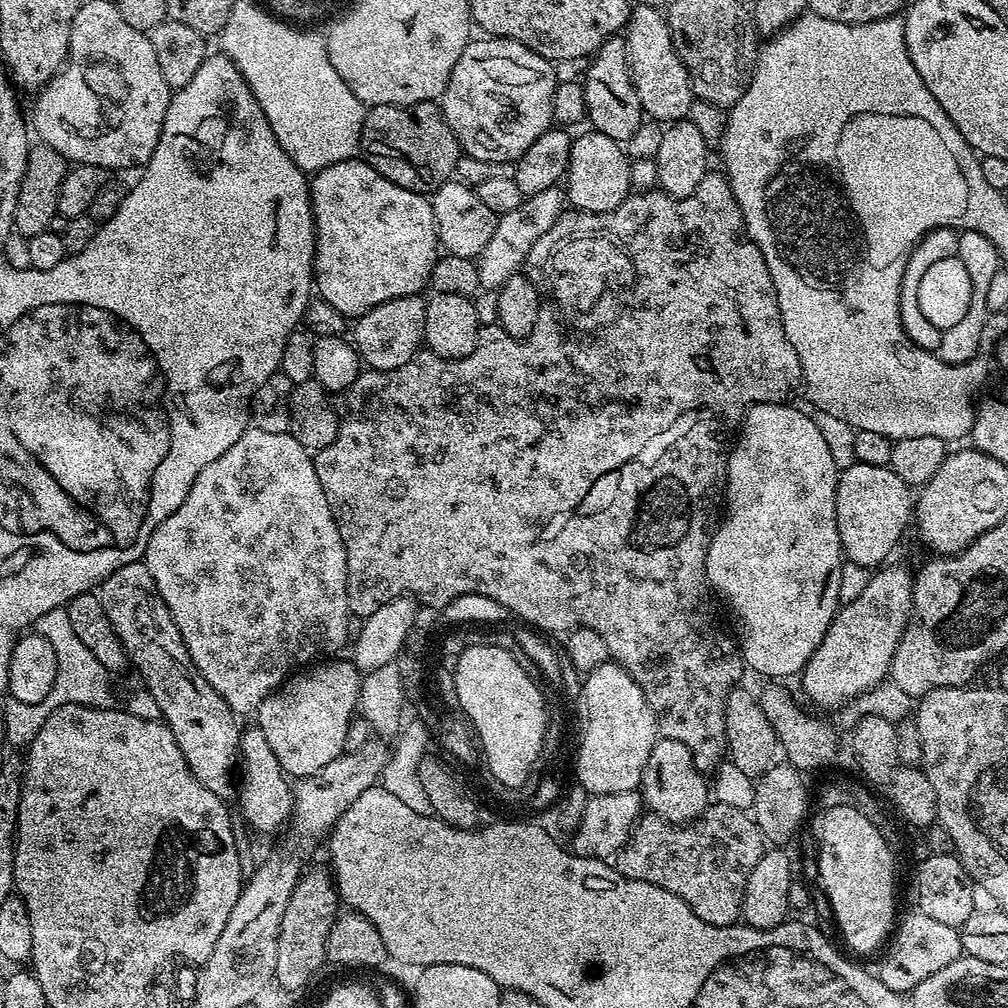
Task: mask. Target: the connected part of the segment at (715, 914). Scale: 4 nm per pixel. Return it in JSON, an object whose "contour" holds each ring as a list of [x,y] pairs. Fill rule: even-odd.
{"contour":[[[712,802],[690,824],[669,824],[655,814],[641,815],[631,836],[616,853],[614,866],[628,880],[650,882],[662,890],[670,890],[670,894],[682,898],[682,902],[686,902],[686,906],[690,906],[690,910],[694,910],[702,922],[726,926],[741,919],[741,896],[747,878],[765,851],[765,838],[748,812]]]}

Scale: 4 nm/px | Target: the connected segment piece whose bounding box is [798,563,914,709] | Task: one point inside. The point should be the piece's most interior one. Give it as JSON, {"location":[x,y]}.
{"location":[855,655]}

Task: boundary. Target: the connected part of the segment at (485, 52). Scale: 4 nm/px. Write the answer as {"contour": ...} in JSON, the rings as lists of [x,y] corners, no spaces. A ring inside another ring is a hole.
{"contour":[[[473,38],[469,40],[466,50],[454,62],[454,70],[450,74],[450,82],[446,82],[446,90],[438,101],[440,109],[452,132],[460,142],[465,153],[486,162],[515,162],[519,160],[530,145],[542,134],[553,127],[552,107],[554,106],[554,90],[558,83],[558,75],[553,61],[539,56],[534,50],[517,40],[507,38]]]}

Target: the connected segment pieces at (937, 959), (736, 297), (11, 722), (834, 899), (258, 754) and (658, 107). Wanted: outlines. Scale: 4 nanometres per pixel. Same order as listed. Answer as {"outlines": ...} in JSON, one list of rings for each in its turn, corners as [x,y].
{"outlines":[[[[912,910],[912,913],[902,920],[895,925],[894,935],[887,945],[888,953],[880,960],[878,975],[881,982],[890,990],[908,994],[918,986],[918,982],[926,982],[930,974],[950,966],[950,962],[954,962],[963,953],[964,947],[960,929],[937,922],[936,919],[930,918],[930,914]]],[[[716,170],[708,171],[702,178],[702,182],[698,182],[698,186],[694,190],[694,194],[690,194],[690,198],[679,200],[659,190],[637,191],[635,194],[629,194],[622,202],[622,206],[618,206],[614,210],[616,214],[616,262],[600,262],[600,278],[590,278],[590,284],[588,284],[588,334],[590,334],[590,330],[596,336],[608,336],[608,334],[612,336],[616,332],[616,360],[612,360],[612,356],[608,356],[608,368],[564,368],[564,364],[572,364],[572,360],[564,360],[564,356],[572,356],[572,352],[564,352],[564,348],[568,348],[568,344],[572,344],[572,336],[556,336],[556,332],[531,332],[526,337],[528,348],[524,348],[524,343],[521,340],[516,340],[510,334],[506,334],[506,330],[502,330],[499,324],[486,324],[480,329],[478,342],[474,346],[474,350],[464,360],[447,360],[433,352],[421,350],[417,352],[414,358],[410,358],[410,362],[406,362],[406,366],[398,366],[398,370],[386,370],[385,372],[361,371],[360,375],[354,378],[351,386],[342,394],[344,408],[342,407],[340,412],[340,422],[344,426],[344,432],[338,430],[334,442],[322,450],[322,456],[324,456],[324,464],[322,460],[322,479],[326,502],[330,502],[336,525],[342,534],[342,542],[346,546],[348,610],[353,617],[363,618],[374,614],[374,610],[378,610],[380,604],[390,602],[399,596],[409,595],[419,601],[423,607],[425,604],[428,608],[441,610],[452,600],[460,598],[462,595],[485,595],[486,598],[492,598],[495,602],[500,602],[509,614],[513,617],[517,616],[525,625],[541,624],[546,634],[551,634],[551,632],[567,634],[573,628],[595,630],[606,641],[609,657],[615,663],[624,665],[624,668],[630,674],[630,678],[634,678],[634,682],[638,682],[638,686],[646,694],[646,702],[650,702],[650,710],[654,710],[659,735],[666,740],[682,742],[682,746],[686,746],[692,752],[694,766],[698,766],[698,770],[705,774],[715,773],[725,759],[724,703],[732,693],[732,689],[741,683],[740,675],[746,672],[744,658],[738,651],[737,641],[733,637],[731,640],[716,625],[716,616],[712,613],[711,598],[713,599],[713,597],[710,595],[710,585],[706,574],[706,554],[710,550],[712,535],[716,533],[722,519],[722,505],[726,500],[730,437],[743,424],[744,415],[748,413],[748,409],[752,405],[783,404],[791,401],[793,399],[791,396],[796,391],[801,391],[804,379],[798,354],[794,350],[794,346],[790,346],[790,338],[786,338],[786,330],[782,326],[778,294],[774,290],[774,278],[770,278],[766,258],[762,258],[762,250],[758,250],[755,243],[744,245],[743,242],[738,242],[735,231],[743,227],[742,210],[734,198],[732,187],[728,185],[727,175],[717,172]]],[[[65,607],[42,614],[34,625],[35,633],[46,638],[54,649],[57,674],[50,693],[38,704],[20,703],[7,697],[4,701],[4,734],[14,748],[26,748],[42,730],[46,718],[64,705],[90,705],[96,709],[116,708],[116,696],[112,688],[112,676],[97,658],[78,639]]],[[[850,806],[824,808],[821,813],[816,820],[816,868],[820,871],[820,888],[832,907],[832,916],[836,919],[845,942],[856,952],[872,952],[880,943],[883,945],[889,939],[897,919],[896,868],[892,865],[894,850],[886,842],[878,826],[874,826],[874,822],[866,818],[866,814],[858,814],[858,810]]],[[[259,726],[251,727],[245,727],[240,734],[240,755],[238,757],[242,765],[242,775],[238,780],[240,812],[244,815],[245,822],[254,831],[278,831],[279,833],[287,825],[292,814],[293,785],[280,768],[278,758],[274,758],[274,750],[270,750],[270,742],[266,742],[266,734],[262,734]]],[[[637,3],[626,25],[626,43],[628,69],[632,75],[634,90],[638,90],[641,113],[649,121],[659,122],[664,126],[685,119],[692,111],[694,97],[690,74],[682,58],[678,58],[674,50],[667,15],[659,7]]]]}

